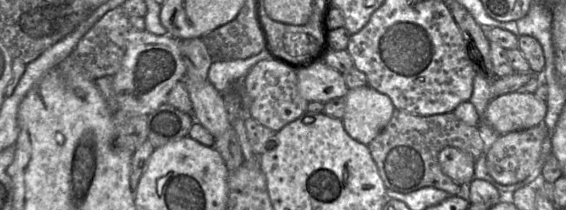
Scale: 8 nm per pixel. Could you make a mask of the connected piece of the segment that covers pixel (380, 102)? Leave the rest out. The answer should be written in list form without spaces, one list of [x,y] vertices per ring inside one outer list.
[[[369,85],[349,89],[345,97],[344,129],[354,140],[369,145],[390,121],[395,107],[392,100]]]

